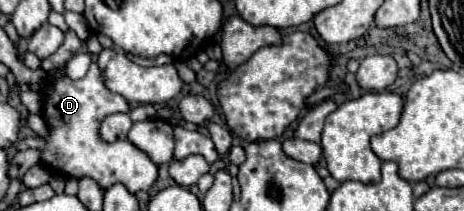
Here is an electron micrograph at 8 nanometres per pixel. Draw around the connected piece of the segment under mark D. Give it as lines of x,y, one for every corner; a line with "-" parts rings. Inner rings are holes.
92,62
88,74
82,80
70,80
68,76
64,76
44,86
44,120
48,126
48,136
24,138
18,142
18,150
38,148
42,152
42,162
48,166
48,170
54,172
56,168
56,172
62,176
90,176
98,180
102,188
110,188
112,184
122,182
132,194
140,190
150,190
158,176
158,166
150,160
150,156
138,150
130,140
116,140
112,144
106,144
98,136
102,118
118,112
118,108
130,106
126,98
110,92
104,86
98,64

